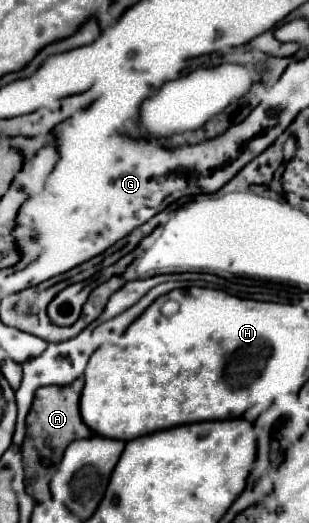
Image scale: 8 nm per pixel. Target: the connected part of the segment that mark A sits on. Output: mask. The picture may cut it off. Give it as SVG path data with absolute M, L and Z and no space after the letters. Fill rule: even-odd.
M83 378L73 384L61 386L43 386L37 390L33 408L27 416L27 432L21 446L23 466L25 466L25 488L35 498L37 504L43 502L45 494L49 494L49 480L55 474L65 448L75 442L93 436L91 430L83 424L79 414L79 396L83 390Z

